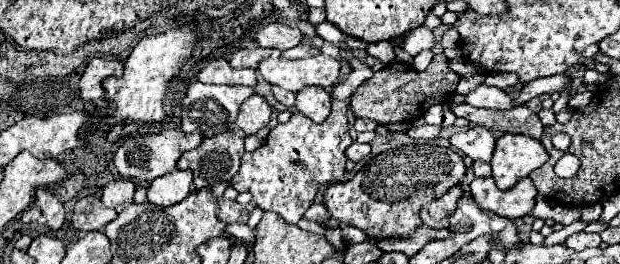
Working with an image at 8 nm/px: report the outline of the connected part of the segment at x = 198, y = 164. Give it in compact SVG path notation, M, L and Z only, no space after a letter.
M225 131L207 137L199 149L185 151L177 161L177 167L193 171L195 189L203 189L219 181L231 181L239 171L239 159L245 153L243 139L243 131Z

